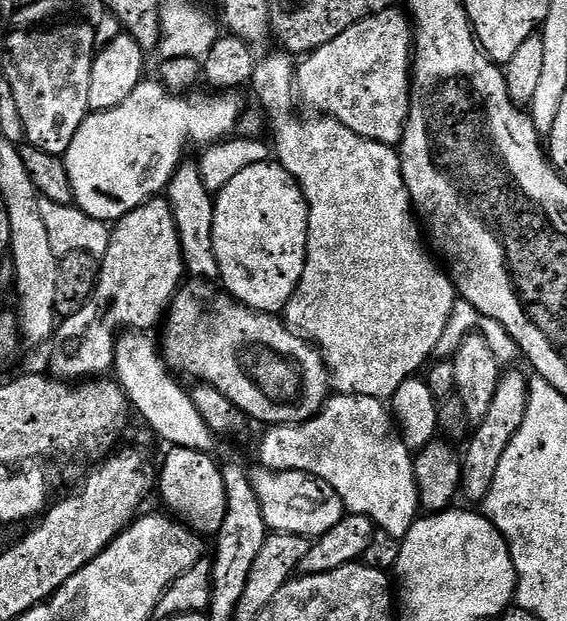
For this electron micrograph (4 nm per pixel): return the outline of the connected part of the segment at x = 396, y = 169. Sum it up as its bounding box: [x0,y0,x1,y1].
[249,52,459,400]

